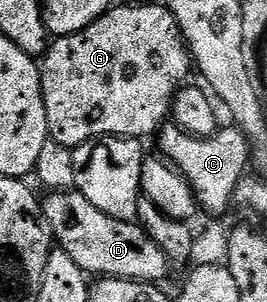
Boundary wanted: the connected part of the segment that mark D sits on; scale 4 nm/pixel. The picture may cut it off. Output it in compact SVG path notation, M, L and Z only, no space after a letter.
M76 189L54 190L46 195L43 199L43 210L52 242L65 251L67 257L71 257L71 261L75 261L75 265L79 265L79 269L83 269L86 275L156 284L168 277L171 260L165 256L163 249L159 249L159 245L155 245L155 241L151 241L144 227L128 219L107 217L103 209L95 209L95 205L91 205L91 201L87 201L87 197L83 197Z

